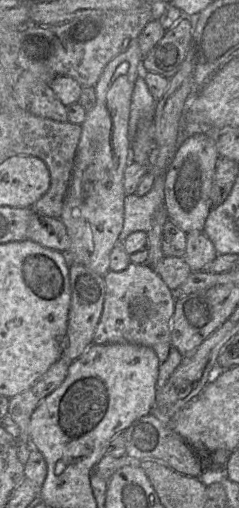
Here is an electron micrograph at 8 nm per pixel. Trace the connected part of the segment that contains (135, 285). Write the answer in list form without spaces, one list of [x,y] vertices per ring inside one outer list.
[[[130,262],[123,271],[110,270],[104,276],[104,280],[106,291],[103,311],[94,333],[93,343],[97,345],[121,343],[147,346],[155,351],[160,363],[165,362],[171,348],[171,321],[175,310],[175,293],[146,263]]]

